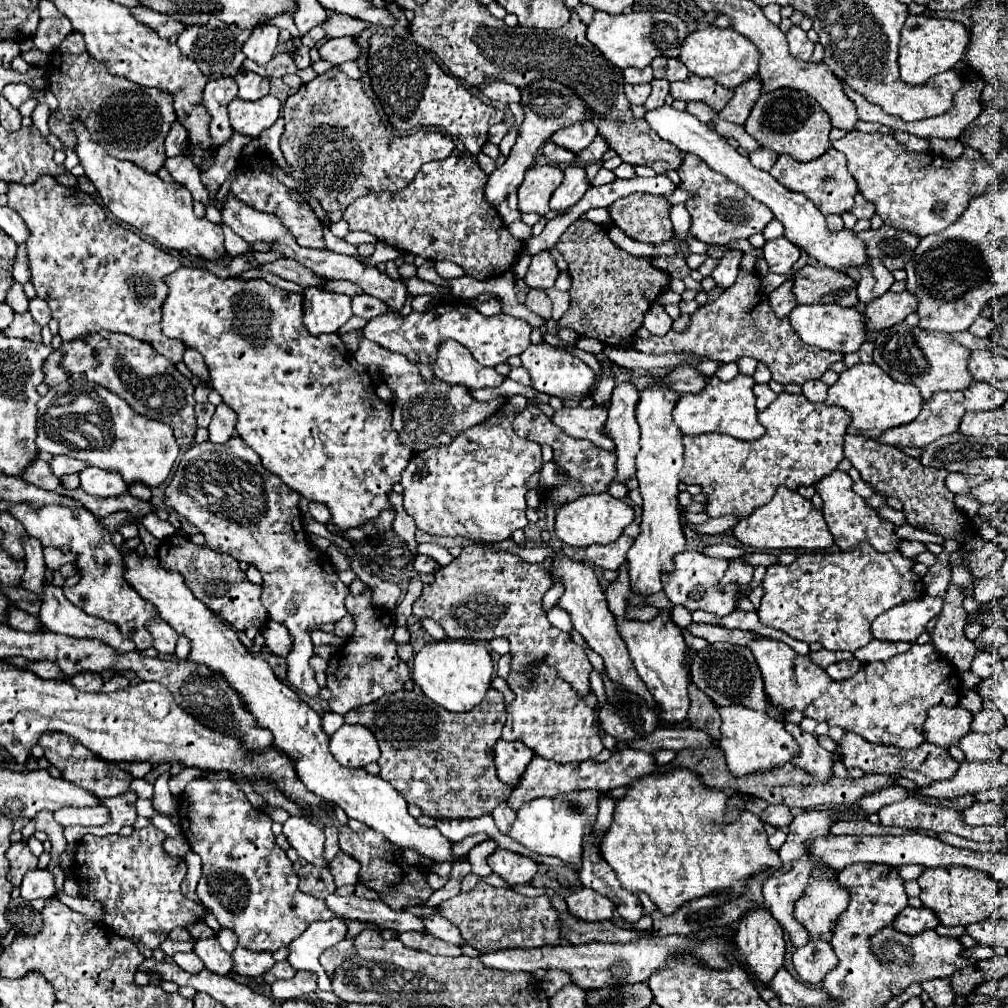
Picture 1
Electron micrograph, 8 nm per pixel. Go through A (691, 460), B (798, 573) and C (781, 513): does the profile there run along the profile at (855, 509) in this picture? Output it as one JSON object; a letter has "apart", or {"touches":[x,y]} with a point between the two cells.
{"A":{"touches":[825,476]},"B":{"touches":[872,546]},"C":{"touches":[827,525]}}

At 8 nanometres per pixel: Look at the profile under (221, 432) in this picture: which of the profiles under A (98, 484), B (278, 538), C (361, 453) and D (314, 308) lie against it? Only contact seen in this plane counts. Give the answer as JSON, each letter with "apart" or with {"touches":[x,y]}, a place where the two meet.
{"A":"apart","B":{"touches":[224,443]},"C":{"touches":[236,416]},"D":"apart"}

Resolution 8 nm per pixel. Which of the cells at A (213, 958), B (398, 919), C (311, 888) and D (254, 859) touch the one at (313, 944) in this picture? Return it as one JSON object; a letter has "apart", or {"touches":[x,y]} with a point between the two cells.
{"A":"apart","B":{"touches":[341,916]},"C":"apart","D":{"touches":[309,926]}}

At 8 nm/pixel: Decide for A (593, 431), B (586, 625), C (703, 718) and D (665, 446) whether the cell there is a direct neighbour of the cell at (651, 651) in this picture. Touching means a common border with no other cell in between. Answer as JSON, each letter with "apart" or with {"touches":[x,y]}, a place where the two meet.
{"A":"apart","B":{"touches":[629,654]},"C":{"touches":[688,696]},"D":{"touches":[629,577]}}

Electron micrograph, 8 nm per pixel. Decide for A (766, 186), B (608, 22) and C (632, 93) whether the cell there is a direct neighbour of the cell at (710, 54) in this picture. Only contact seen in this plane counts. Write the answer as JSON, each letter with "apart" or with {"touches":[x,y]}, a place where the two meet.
{"A":"apart","B":{"touches":[682,45]},"C":"apart"}

